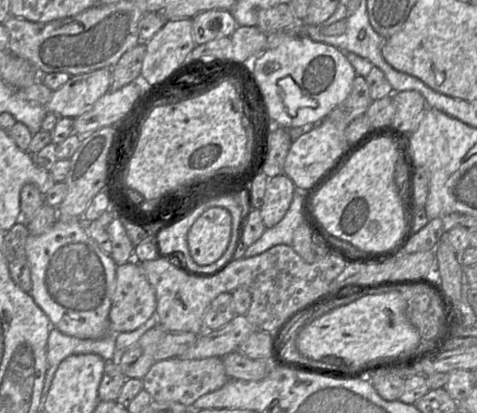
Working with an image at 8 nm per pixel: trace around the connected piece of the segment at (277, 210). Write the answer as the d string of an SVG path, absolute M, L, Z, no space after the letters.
M284 173L268 178L260 212L266 228L276 225L290 207L295 185Z

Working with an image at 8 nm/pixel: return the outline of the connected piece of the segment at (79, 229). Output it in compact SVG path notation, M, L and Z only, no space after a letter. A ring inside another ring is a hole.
M58 220L53 228L41 235L29 235L25 245L31 269L31 295L47 314L52 326L62 333L80 339L100 339L109 332L109 313L116 287L116 267L112 257L102 251L89 236L82 220Z

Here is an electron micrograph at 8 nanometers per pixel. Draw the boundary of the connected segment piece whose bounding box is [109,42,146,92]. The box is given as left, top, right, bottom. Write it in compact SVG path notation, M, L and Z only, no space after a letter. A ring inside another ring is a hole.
M140 42L125 52L120 60L111 68L112 82L109 92L115 92L123 86L138 80L146 53L146 42Z

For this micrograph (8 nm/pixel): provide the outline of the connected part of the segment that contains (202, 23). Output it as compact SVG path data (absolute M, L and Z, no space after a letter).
M220 9L201 12L192 19L192 23L192 35L196 45L230 37L238 27L231 11Z

